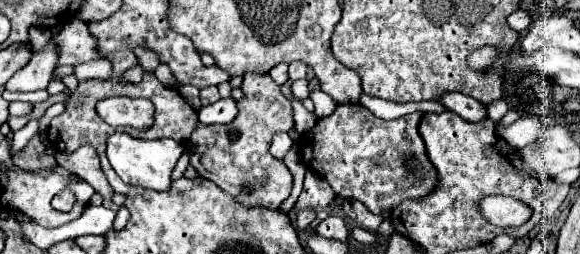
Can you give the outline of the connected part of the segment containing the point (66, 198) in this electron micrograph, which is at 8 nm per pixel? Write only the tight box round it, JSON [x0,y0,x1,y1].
[52,192,75,212]

